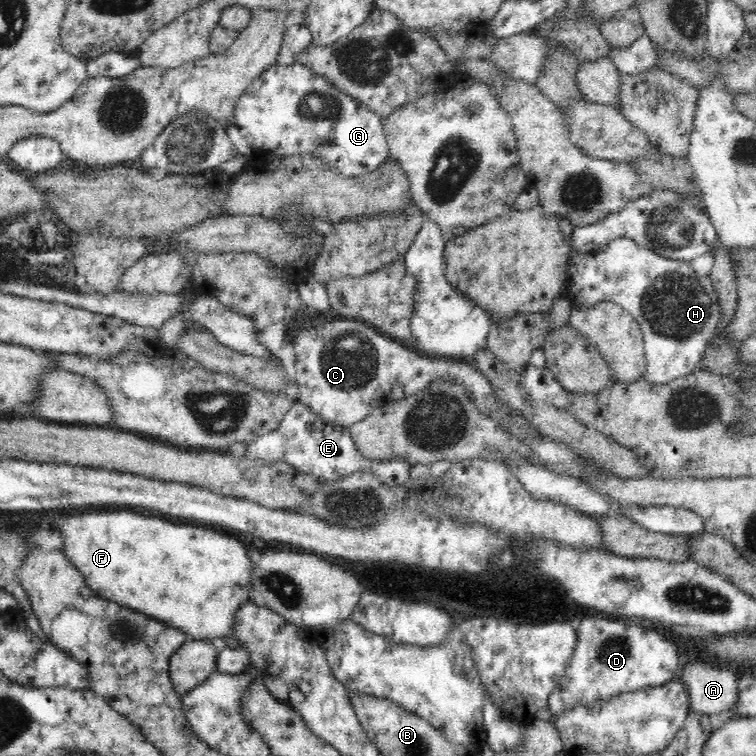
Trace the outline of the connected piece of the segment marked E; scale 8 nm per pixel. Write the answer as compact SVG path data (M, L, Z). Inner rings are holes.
M296 401L284 415L280 426L270 434L259 436L248 446L247 458L254 459L260 464L274 464L284 461L294 469L310 473L319 480L334 482L346 478L358 470L369 470L379 477L386 486L404 486L410 483L410 474L414 464L408 464L403 458L390 460L370 460L362 456L351 439L349 427L337 422L323 422L310 408Z

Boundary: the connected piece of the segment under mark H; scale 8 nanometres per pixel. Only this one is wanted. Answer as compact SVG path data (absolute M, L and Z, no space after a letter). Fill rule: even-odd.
M616 238L606 247L604 251L590 251L588 255L572 251L566 274L567 298L576 306L584 305L588 309L602 301L615 302L634 317L644 339L644 380L651 384L666 384L695 372L699 368L706 344L717 332L722 316L711 278L708 275L697 276L690 261L664 258L630 239Z

